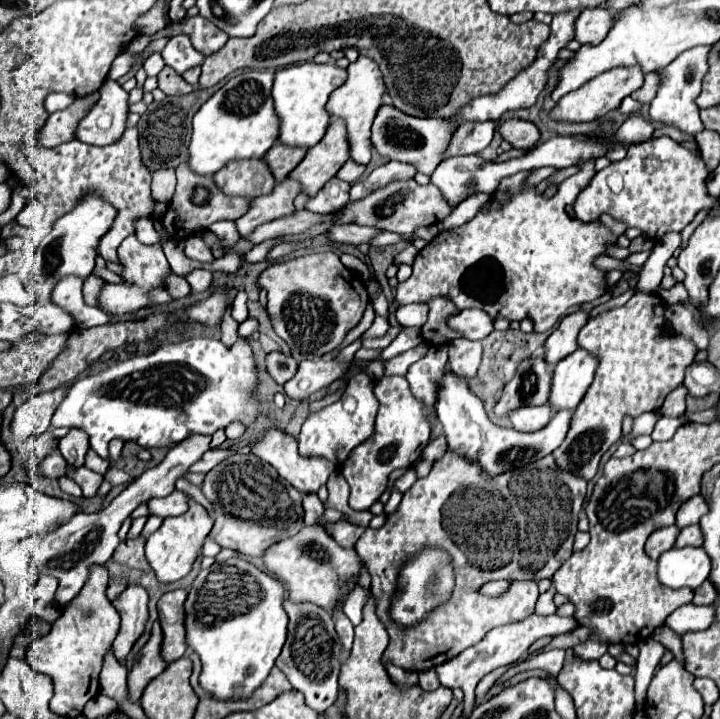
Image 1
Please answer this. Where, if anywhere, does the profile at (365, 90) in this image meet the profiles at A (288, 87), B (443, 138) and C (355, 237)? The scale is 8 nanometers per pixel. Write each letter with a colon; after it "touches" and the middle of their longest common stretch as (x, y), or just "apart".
A: touches (334, 91)
B: touches (371, 125)
C: apart

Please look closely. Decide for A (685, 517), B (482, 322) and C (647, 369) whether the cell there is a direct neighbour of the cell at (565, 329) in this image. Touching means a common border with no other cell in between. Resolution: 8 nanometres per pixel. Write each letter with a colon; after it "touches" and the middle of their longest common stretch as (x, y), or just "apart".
A: apart
B: apart
C: touches (579, 332)

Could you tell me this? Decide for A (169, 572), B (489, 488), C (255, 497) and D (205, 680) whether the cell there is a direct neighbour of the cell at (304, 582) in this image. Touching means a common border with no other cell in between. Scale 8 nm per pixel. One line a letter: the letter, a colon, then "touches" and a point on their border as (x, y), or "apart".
A: apart
B: touches (357, 554)
C: touches (283, 538)
D: touches (280, 580)

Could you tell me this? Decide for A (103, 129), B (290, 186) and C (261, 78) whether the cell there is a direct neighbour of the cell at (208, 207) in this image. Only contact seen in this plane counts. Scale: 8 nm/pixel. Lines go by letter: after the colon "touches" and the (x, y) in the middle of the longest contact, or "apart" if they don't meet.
A: apart
B: touches (244, 211)
C: touches (195, 172)

